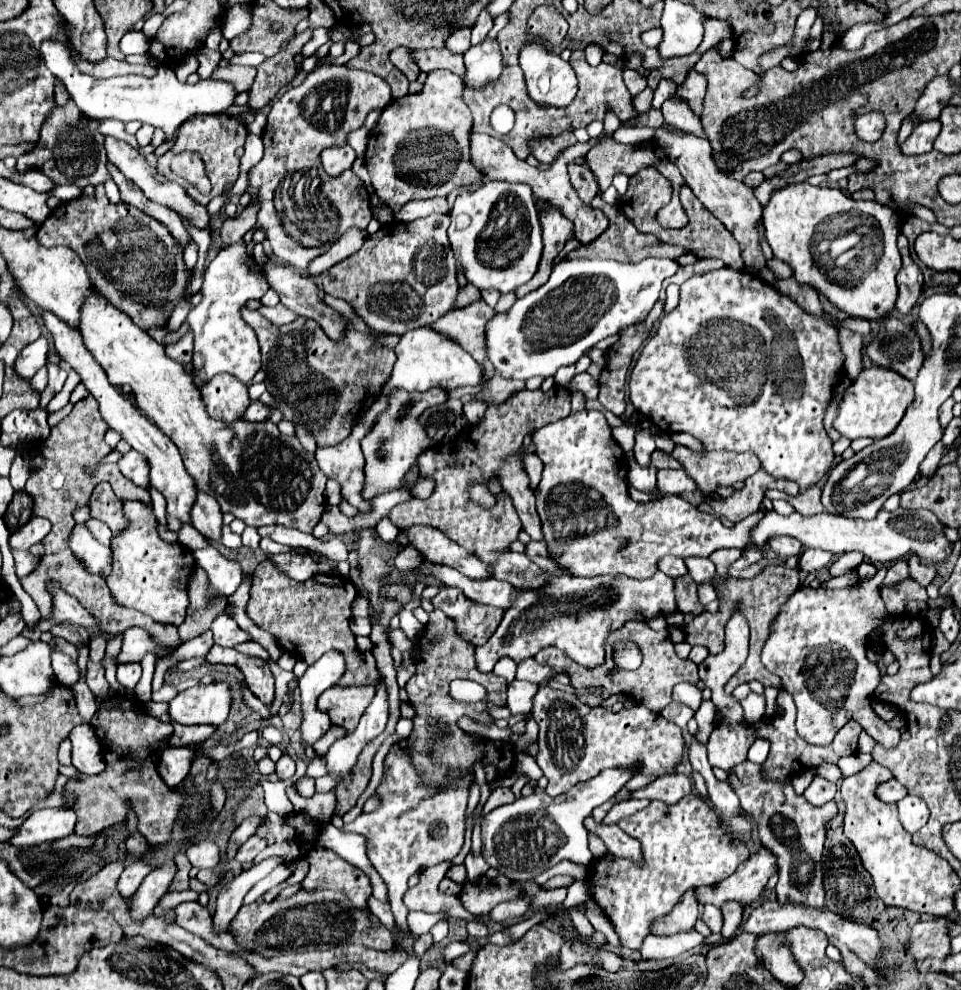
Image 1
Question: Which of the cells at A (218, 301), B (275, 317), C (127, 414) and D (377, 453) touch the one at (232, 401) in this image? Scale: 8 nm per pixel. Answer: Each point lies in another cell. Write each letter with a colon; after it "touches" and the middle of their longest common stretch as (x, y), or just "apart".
A: touches (222, 373)
B: apart
C: apart
D: apart

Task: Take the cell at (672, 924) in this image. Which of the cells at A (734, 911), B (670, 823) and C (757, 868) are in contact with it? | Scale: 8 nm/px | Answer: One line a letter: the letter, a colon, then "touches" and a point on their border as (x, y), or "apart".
A: apart
B: touches (671, 910)
C: touches (695, 896)

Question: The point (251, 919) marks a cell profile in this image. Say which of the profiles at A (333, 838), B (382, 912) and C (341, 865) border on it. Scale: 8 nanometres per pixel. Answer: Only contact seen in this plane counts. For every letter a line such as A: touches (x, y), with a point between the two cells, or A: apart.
A: apart
B: touches (386, 927)
C: touches (337, 890)

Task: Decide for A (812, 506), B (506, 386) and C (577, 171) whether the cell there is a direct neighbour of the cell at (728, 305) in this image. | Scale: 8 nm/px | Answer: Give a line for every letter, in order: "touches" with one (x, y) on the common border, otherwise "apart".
A: touches (810, 486)
B: apart
C: apart

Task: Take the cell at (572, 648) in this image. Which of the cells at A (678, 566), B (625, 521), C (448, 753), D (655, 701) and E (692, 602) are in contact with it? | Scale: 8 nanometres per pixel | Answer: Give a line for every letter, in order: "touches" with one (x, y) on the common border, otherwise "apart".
A: touches (666, 574)
B: touches (614, 575)
C: touches (476, 665)
D: touches (569, 657)
E: touches (673, 596)

